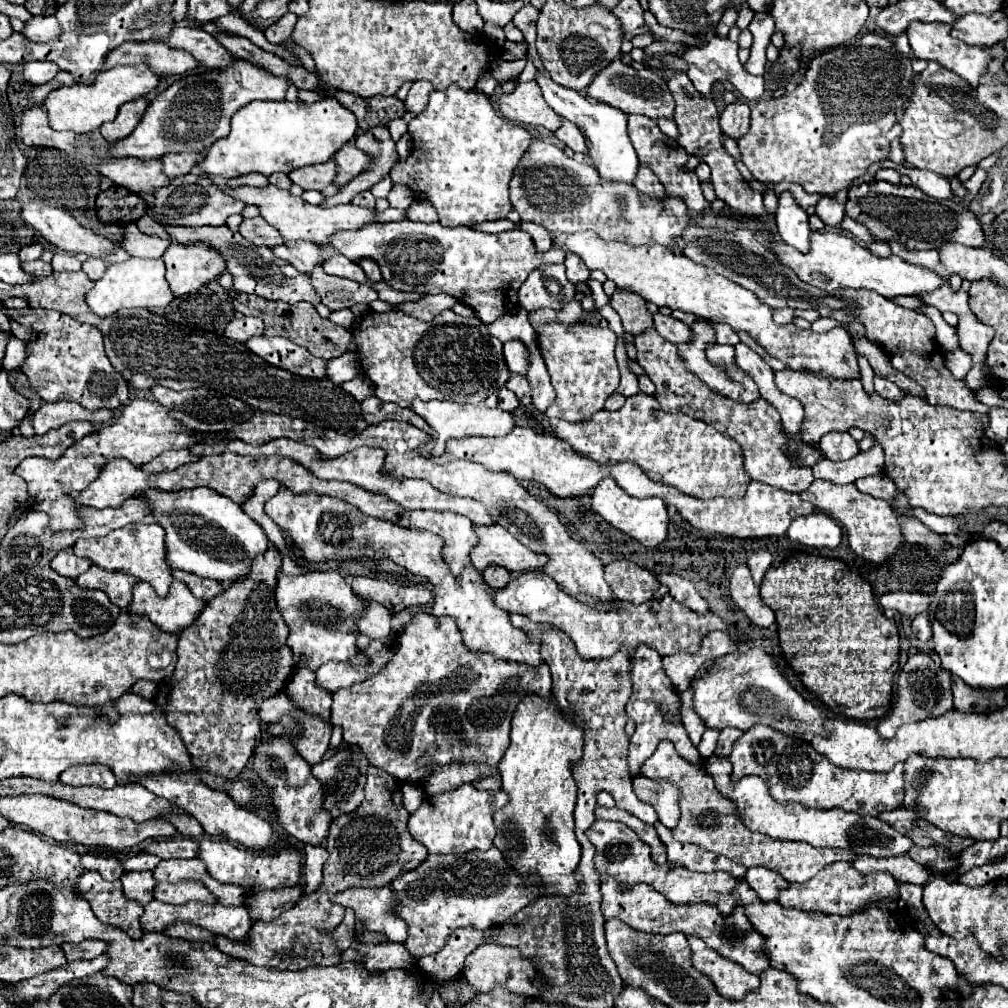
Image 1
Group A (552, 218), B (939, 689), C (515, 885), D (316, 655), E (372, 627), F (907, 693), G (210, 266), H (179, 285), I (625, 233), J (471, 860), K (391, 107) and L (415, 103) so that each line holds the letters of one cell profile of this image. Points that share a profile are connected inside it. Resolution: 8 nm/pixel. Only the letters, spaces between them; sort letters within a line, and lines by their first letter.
A I
B F
C J
D
E
G H
K
L

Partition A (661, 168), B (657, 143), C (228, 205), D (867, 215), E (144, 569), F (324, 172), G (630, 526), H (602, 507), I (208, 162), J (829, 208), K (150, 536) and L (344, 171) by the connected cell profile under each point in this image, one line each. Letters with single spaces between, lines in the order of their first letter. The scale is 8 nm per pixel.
A B
C
D
E K
F
G H
I
J
L

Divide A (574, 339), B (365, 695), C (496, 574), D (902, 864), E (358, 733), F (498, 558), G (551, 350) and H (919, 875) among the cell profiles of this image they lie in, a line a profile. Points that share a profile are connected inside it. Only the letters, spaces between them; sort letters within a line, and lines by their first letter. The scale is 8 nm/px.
A G
B E
C
D H
F

